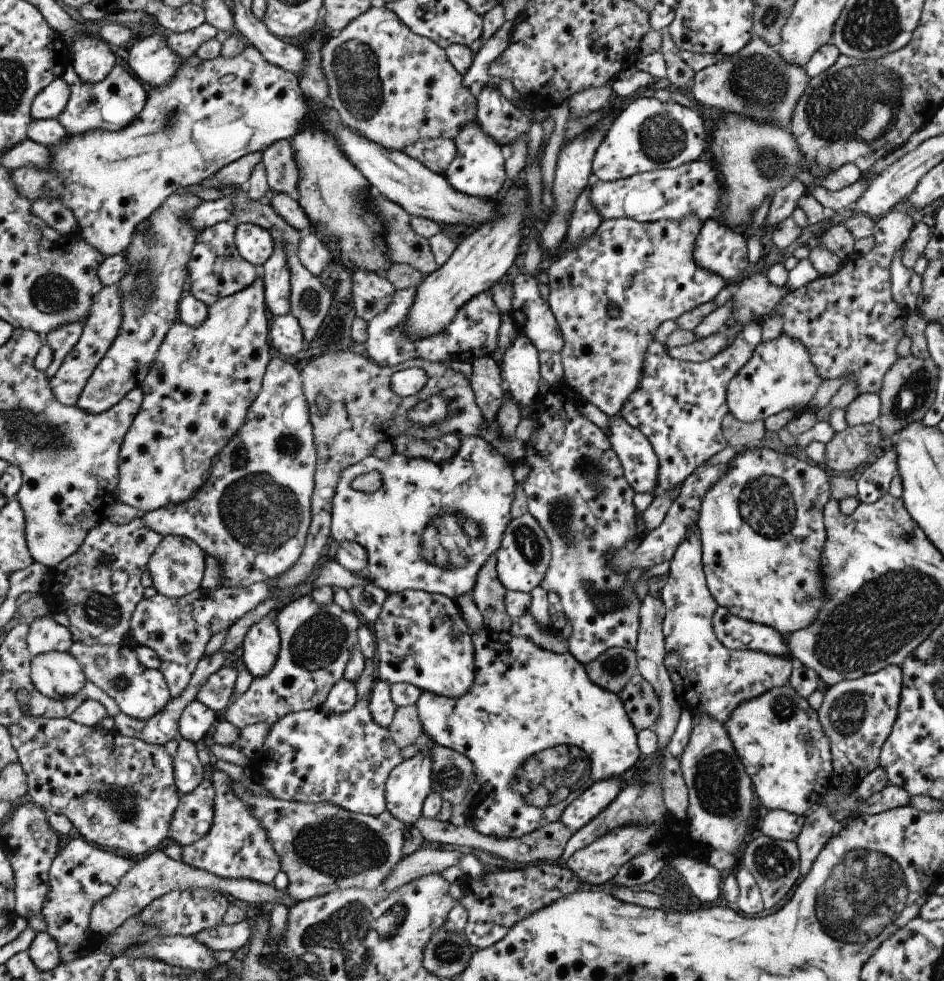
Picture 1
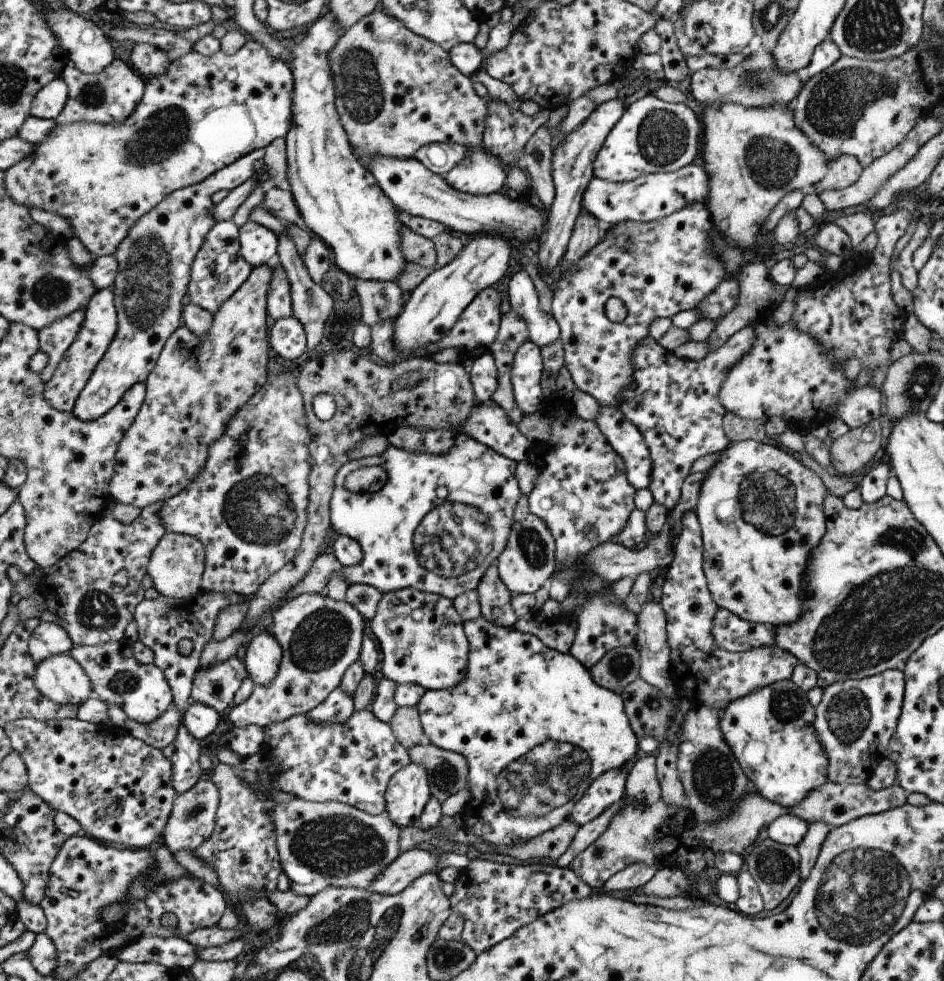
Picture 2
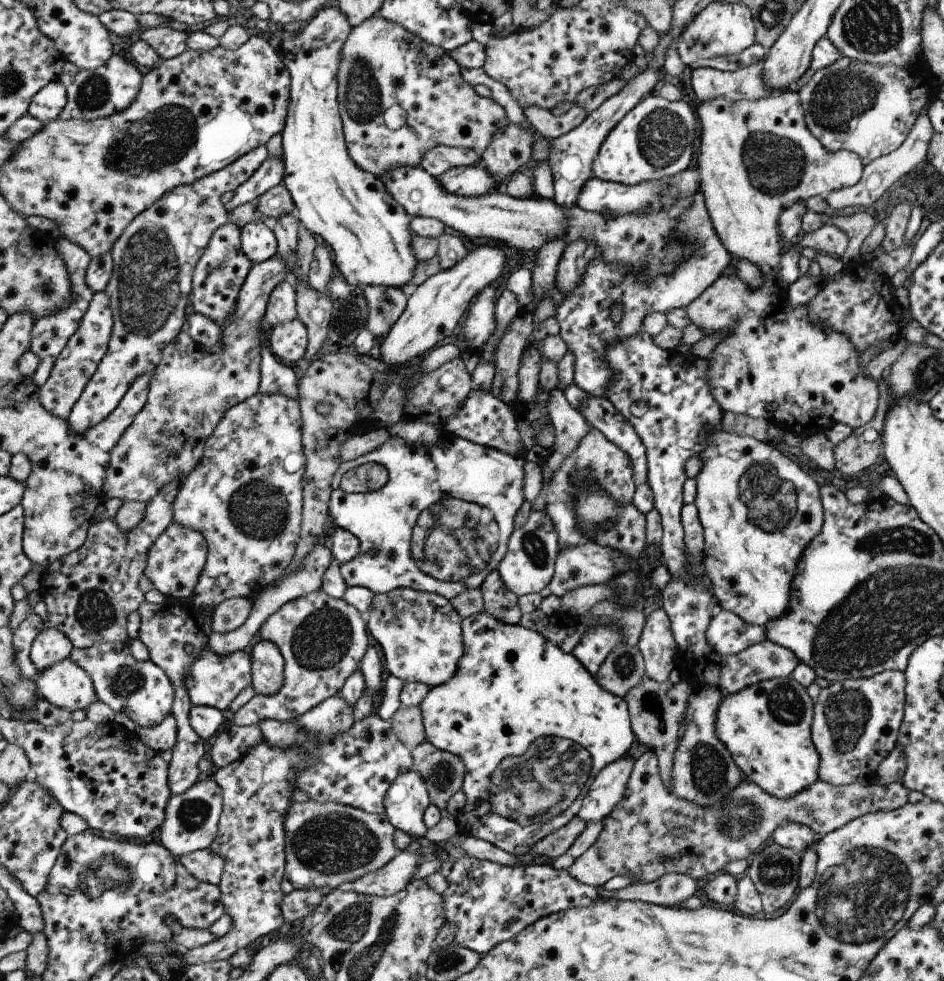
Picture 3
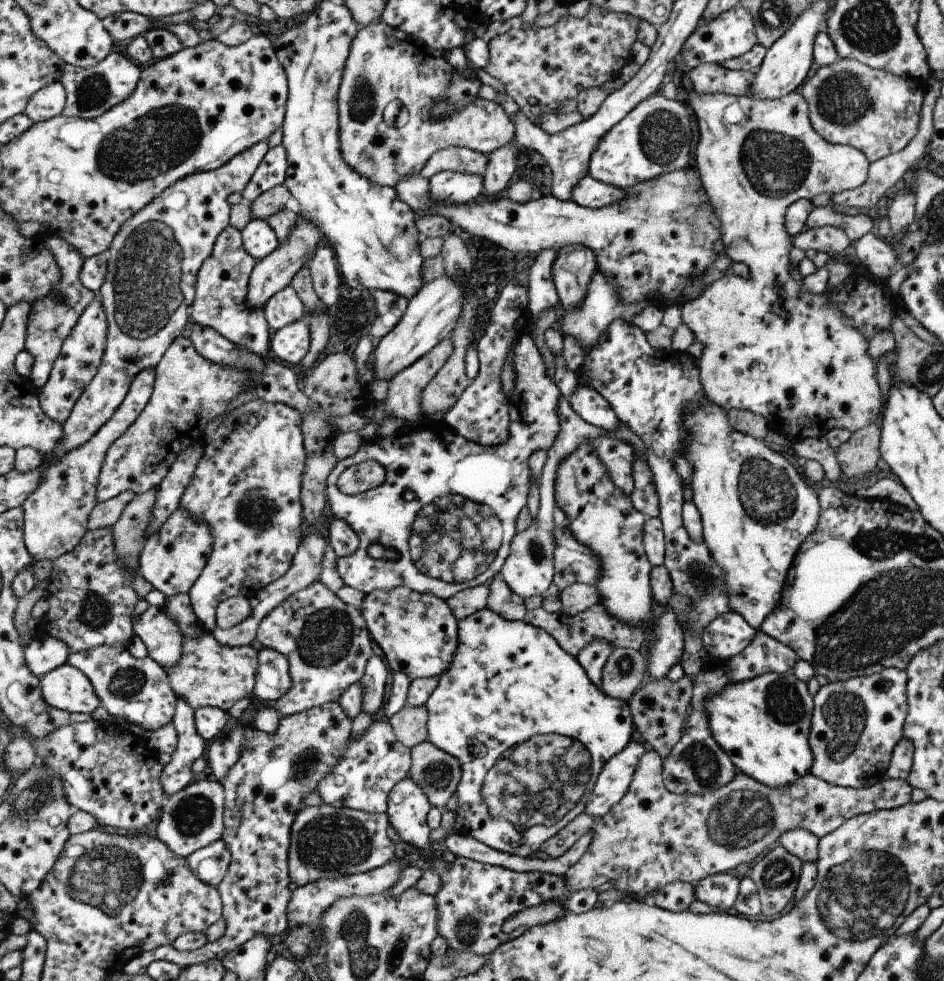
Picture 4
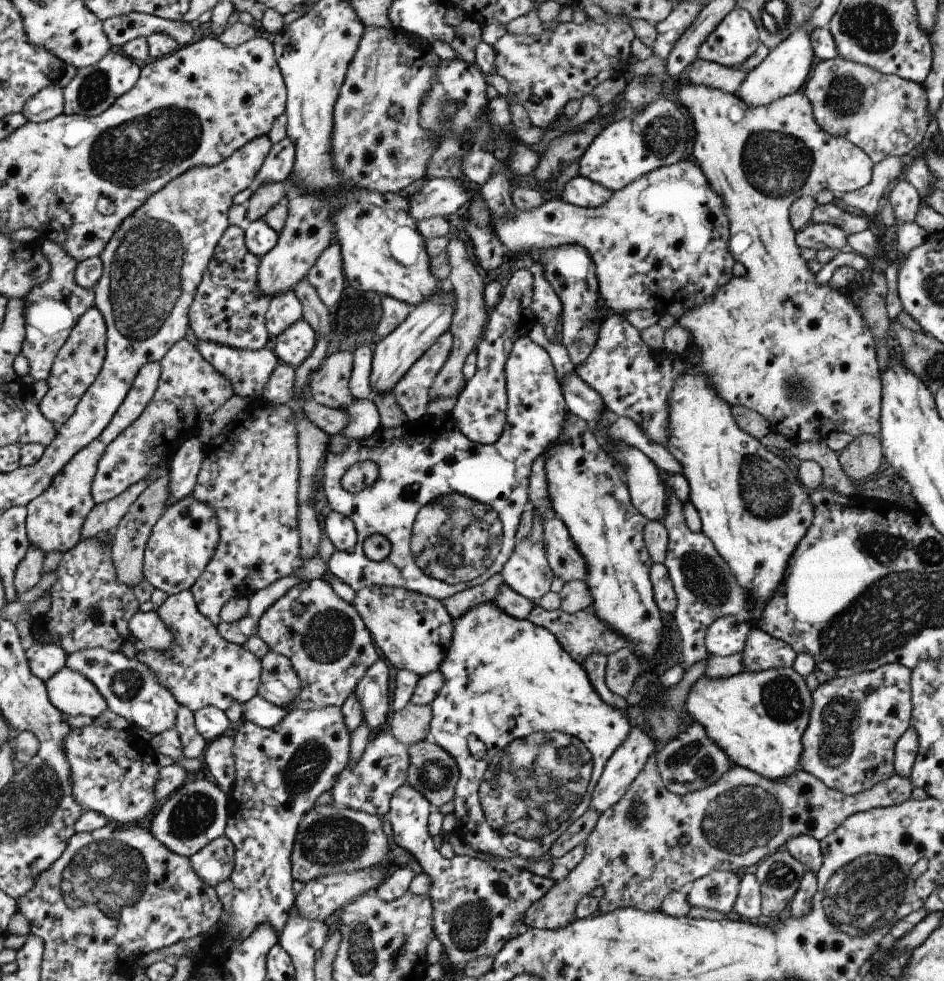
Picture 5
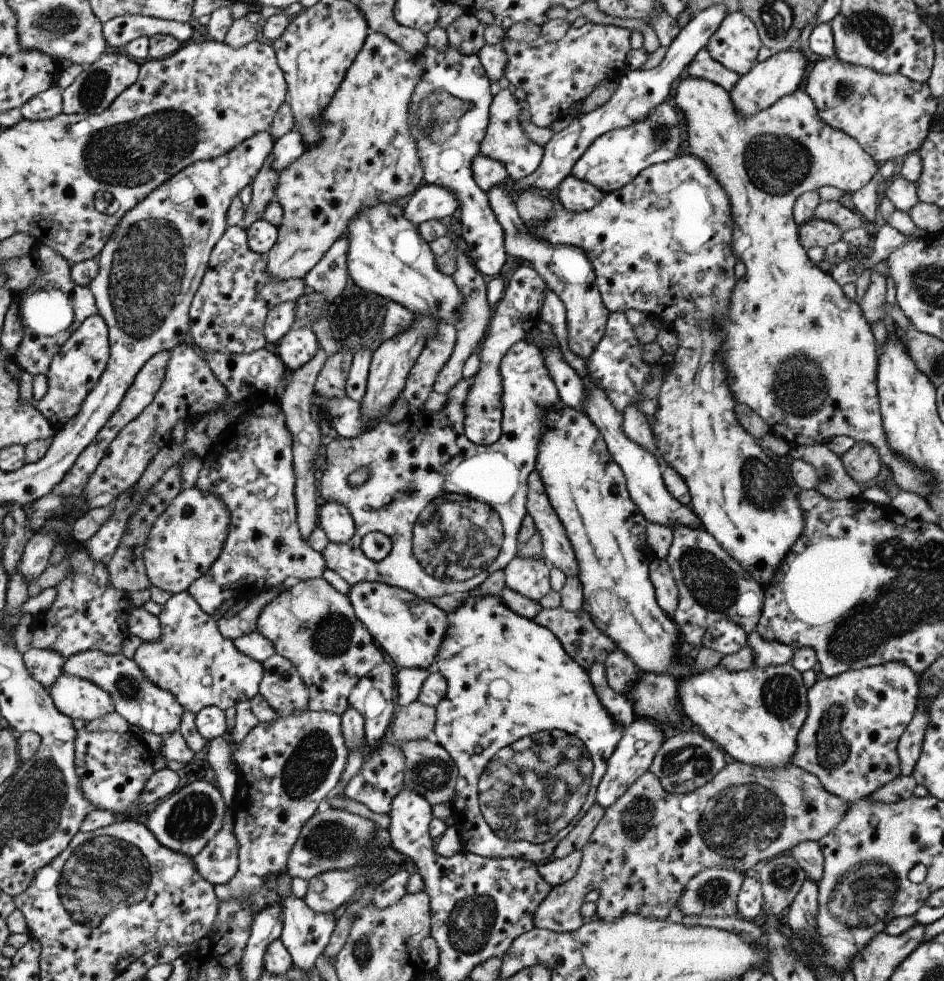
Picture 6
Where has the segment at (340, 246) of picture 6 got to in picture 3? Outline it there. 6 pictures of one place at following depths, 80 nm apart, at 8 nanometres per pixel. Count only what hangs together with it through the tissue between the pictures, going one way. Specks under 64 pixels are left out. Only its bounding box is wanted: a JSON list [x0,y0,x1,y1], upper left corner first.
[306,241,335,296]

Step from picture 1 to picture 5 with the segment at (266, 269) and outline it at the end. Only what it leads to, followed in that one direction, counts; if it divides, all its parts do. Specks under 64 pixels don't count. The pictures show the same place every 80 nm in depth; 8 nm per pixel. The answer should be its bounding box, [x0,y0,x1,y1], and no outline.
[264,289,302,339]

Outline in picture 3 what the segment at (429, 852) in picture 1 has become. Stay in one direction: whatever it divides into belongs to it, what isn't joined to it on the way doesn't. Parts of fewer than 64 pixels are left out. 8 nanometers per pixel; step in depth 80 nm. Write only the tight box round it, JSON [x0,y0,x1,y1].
[343,851,423,897]

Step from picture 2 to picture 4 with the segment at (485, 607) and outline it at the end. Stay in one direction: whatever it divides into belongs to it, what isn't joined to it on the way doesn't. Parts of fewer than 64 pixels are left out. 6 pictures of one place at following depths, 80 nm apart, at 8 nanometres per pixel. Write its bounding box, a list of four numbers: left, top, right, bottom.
[486,574,527,621]

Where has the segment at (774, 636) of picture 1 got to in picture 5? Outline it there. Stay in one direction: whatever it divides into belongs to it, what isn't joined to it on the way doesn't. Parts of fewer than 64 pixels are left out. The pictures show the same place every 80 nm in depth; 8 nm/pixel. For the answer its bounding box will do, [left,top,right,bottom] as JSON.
[701,616,751,657]

